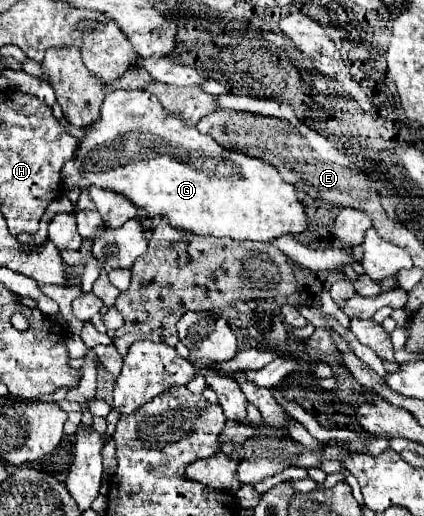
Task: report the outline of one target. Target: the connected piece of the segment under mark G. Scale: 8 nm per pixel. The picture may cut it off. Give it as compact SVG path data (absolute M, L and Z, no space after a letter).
M113 90L111 94L107 94L107 98L105 98L105 102L101 106L99 118L91 126L83 128L83 134L85 136L79 140L75 158L65 162L65 194L69 194L73 188L83 190L83 188L89 188L89 186L99 186L103 190L111 190L111 192L123 194L131 204L135 204L135 208L143 210L147 216L163 216L177 230L187 230L191 234L211 234L211 236L229 236L229 238L237 238L237 240L259 240L259 242L265 242L265 240L273 240L273 238L283 236L283 234L299 234L299 232L303 232L307 228L307 216L303 212L301 202L297 200L295 186L283 182L283 178L279 176L275 166L271 166L269 162L263 162L259 158L251 158L247 154L239 154L239 152L231 152L231 150L221 148L213 138L201 134L197 128L185 126L179 118L167 114L163 110L163 106L159 104L159 100L153 94L149 94L149 92L143 92L143 90Z

